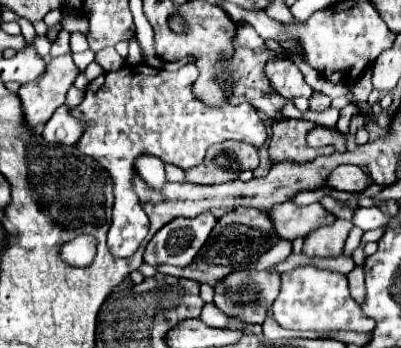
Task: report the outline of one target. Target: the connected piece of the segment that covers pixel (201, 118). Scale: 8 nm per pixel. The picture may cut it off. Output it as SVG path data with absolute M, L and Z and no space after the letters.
M145 63L133 67L125 65L119 71L103 73L91 81L83 103L69 111L93 135L93 139L79 139L75 147L107 169L113 181L115 205L107 233L107 247L113 257L131 257L149 231L149 219L133 189L137 157L153 155L163 163L171 163L187 171L205 159L205 151L213 143L237 139L251 143L253 147L261 147L267 139L263 119L255 107L249 103L223 105L215 109L205 107L191 93L195 79L197 67L191 63L183 65L179 71L161 71Z

